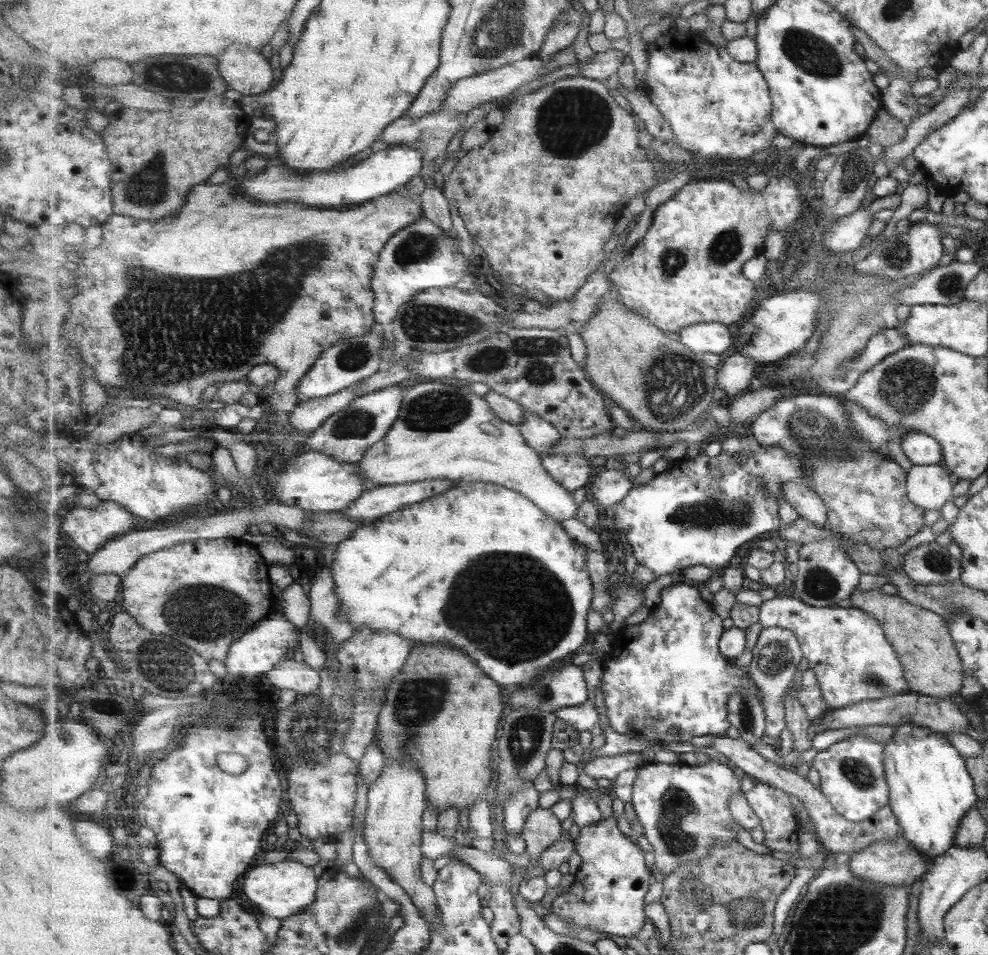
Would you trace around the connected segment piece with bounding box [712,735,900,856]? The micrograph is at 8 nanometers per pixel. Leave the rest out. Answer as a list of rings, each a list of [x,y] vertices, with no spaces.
[[[726,735],[719,736],[713,740],[712,746],[729,759],[731,764],[736,765],[743,773],[752,777],[758,783],[766,783],[769,786],[778,787],[779,790],[785,790],[787,794],[792,795],[796,803],[804,811],[805,816],[814,821],[817,839],[820,840],[831,856],[838,852],[852,855],[863,850],[863,848],[873,842],[893,839],[899,835],[900,826],[898,825],[898,819],[894,817],[894,813],[888,805],[879,809],[877,813],[866,821],[851,822],[838,813],[831,804],[830,798],[827,798],[827,795],[821,788],[811,784],[804,772],[791,771],[789,767],[783,767],[766,760],[747,741],[740,737],[733,739]]]

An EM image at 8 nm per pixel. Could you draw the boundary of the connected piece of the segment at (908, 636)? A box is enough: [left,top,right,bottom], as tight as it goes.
[850,587,961,699]

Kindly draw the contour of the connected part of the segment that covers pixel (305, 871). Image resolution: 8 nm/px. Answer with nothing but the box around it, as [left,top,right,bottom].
[245,858,319,920]

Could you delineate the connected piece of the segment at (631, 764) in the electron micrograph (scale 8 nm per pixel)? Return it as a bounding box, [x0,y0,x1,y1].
[583,752,647,781]

